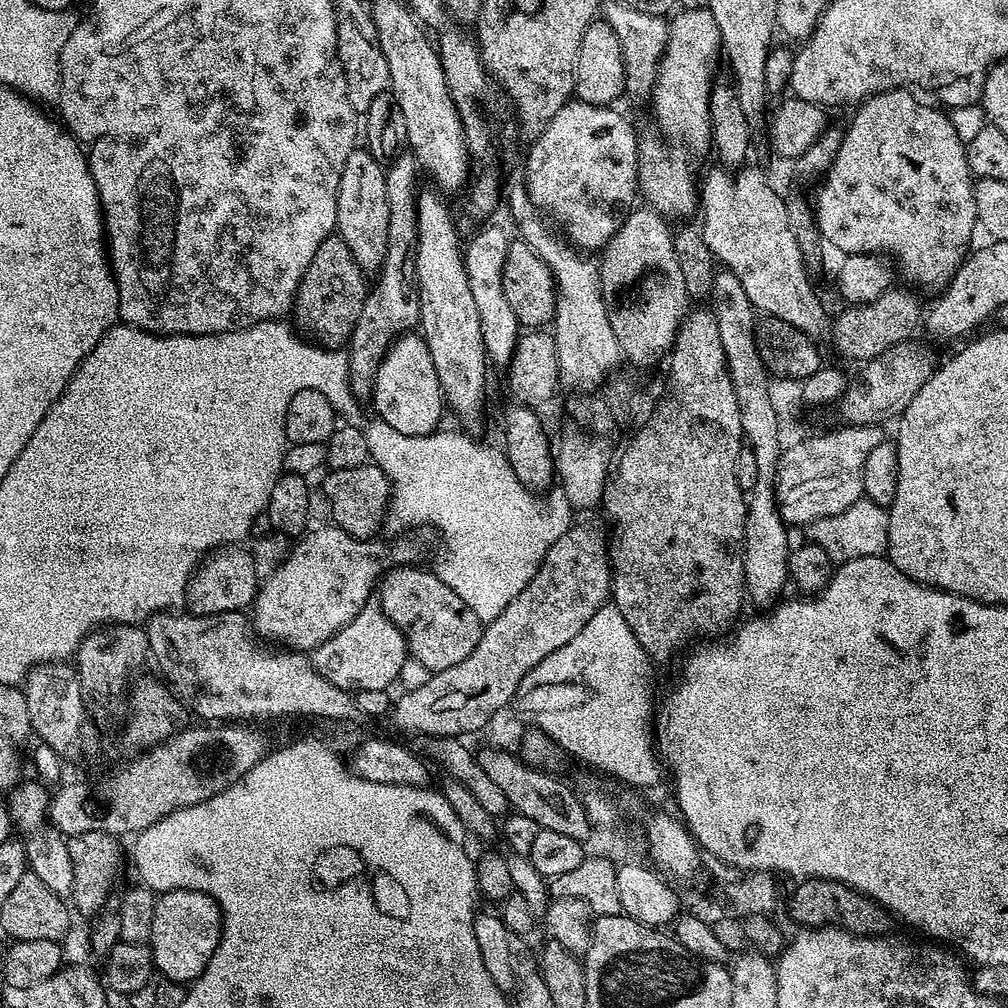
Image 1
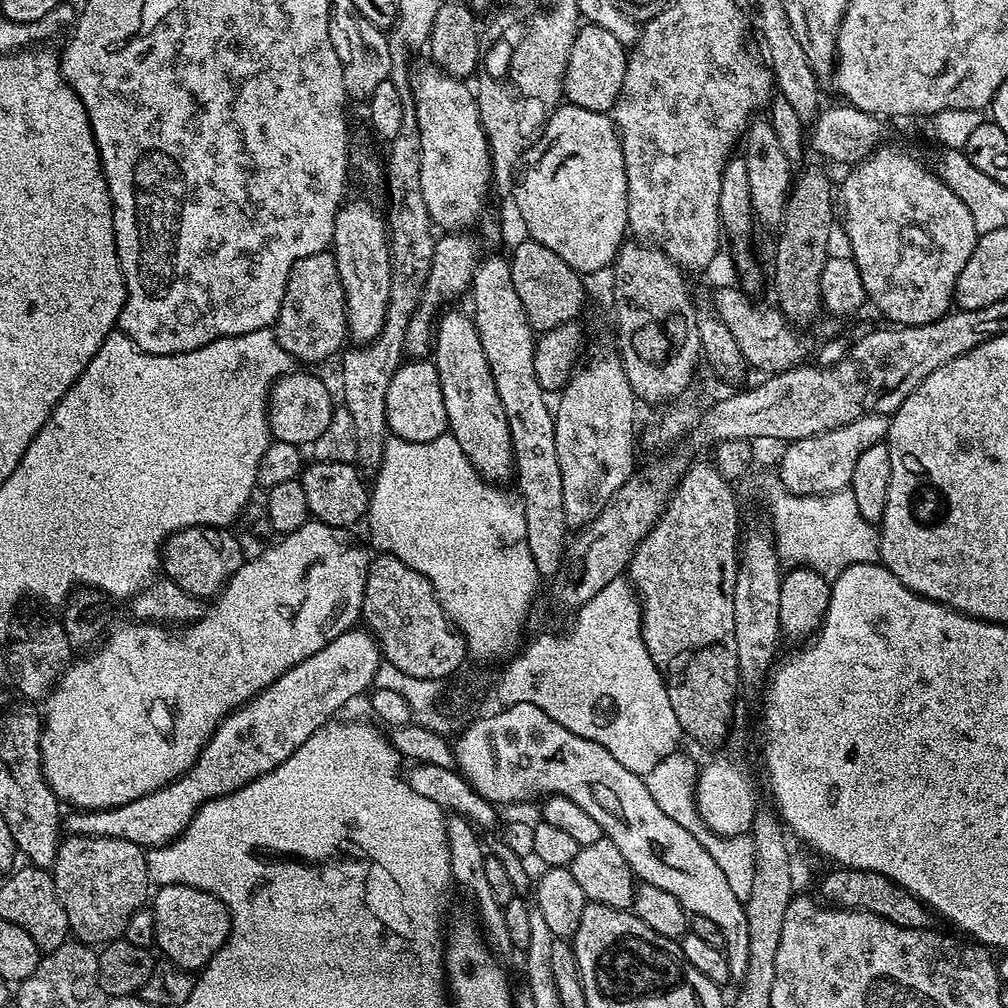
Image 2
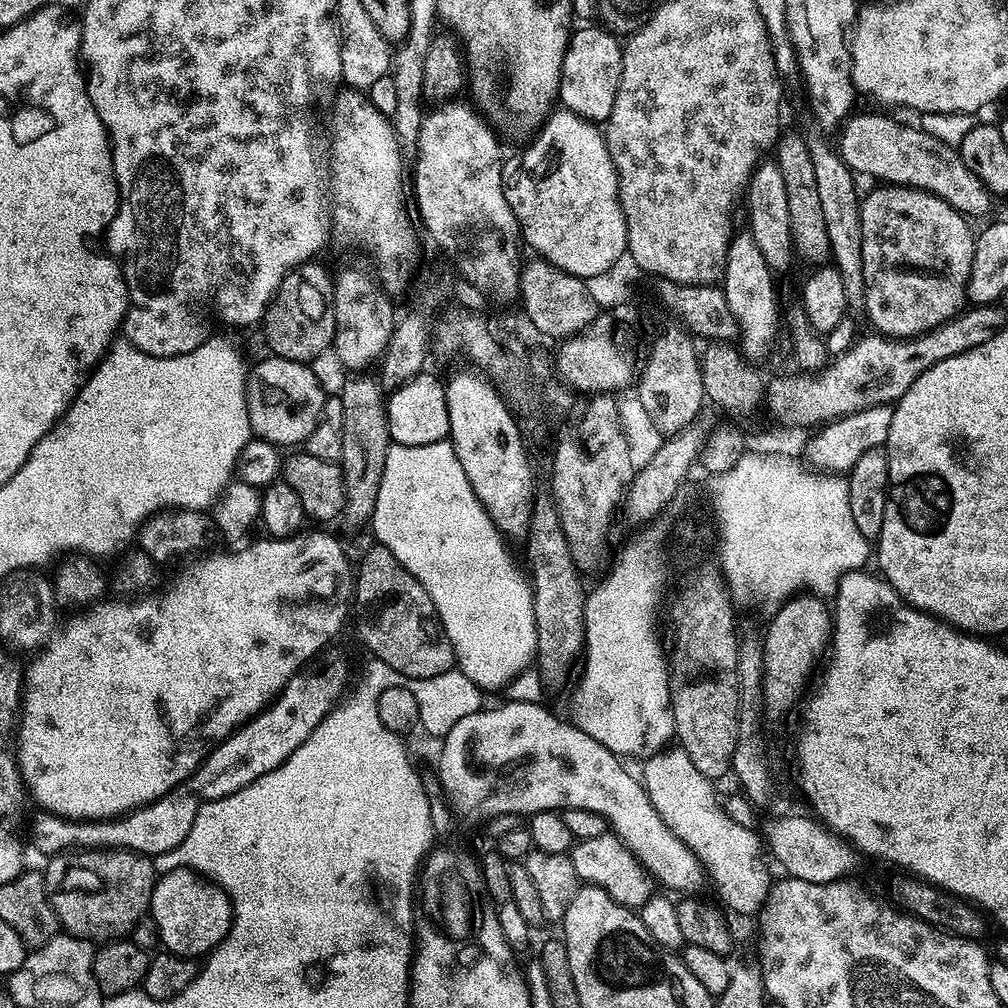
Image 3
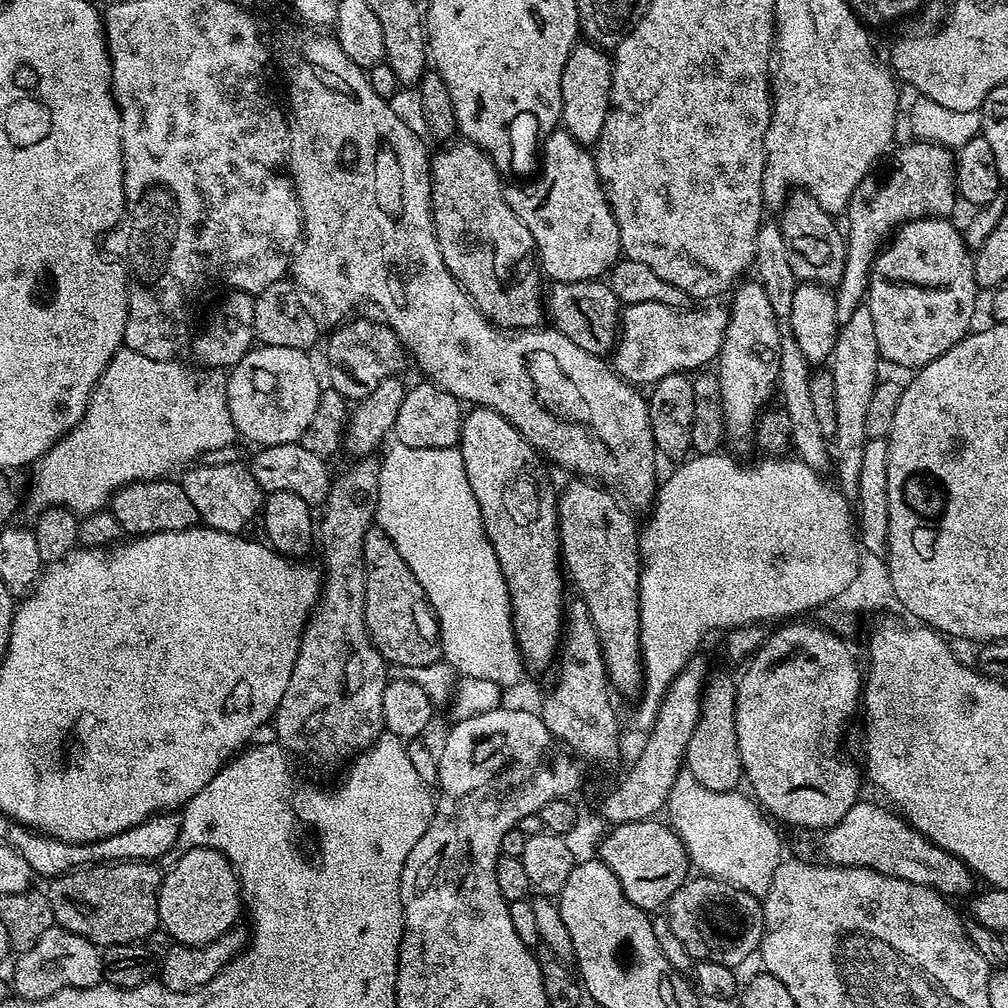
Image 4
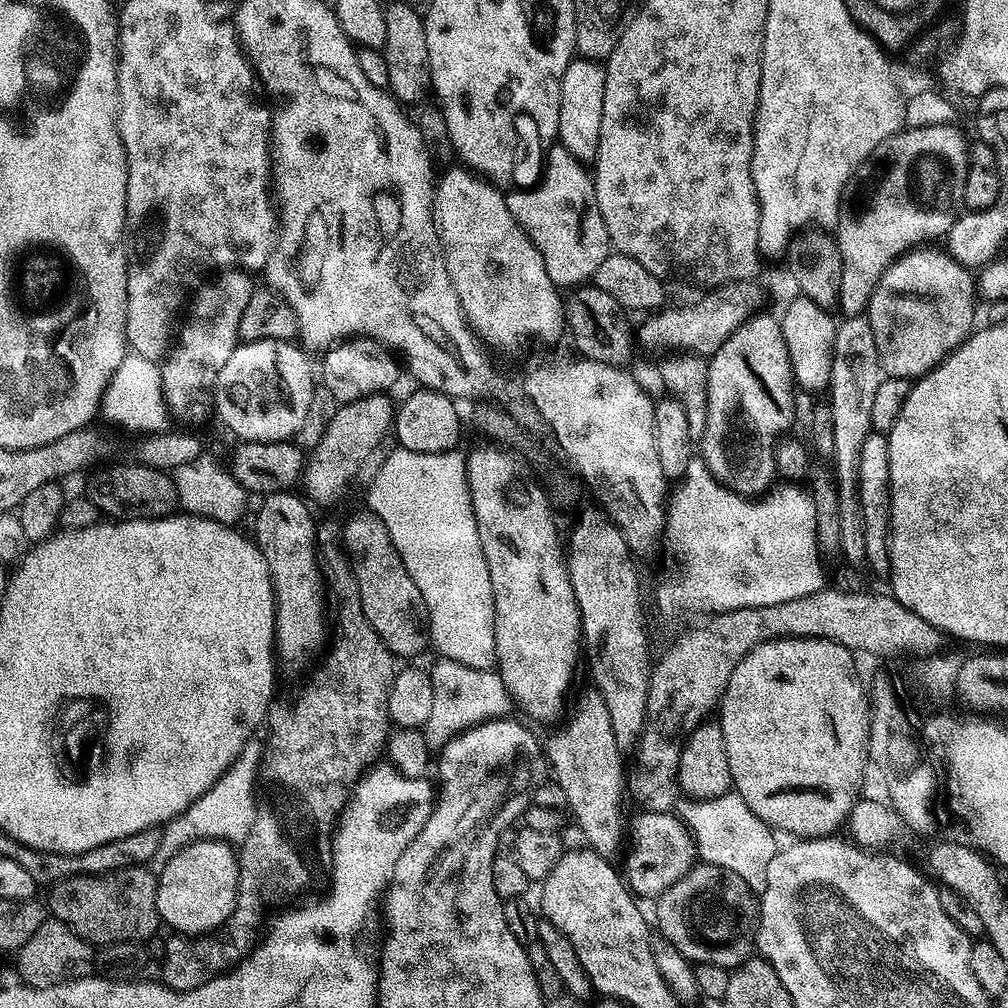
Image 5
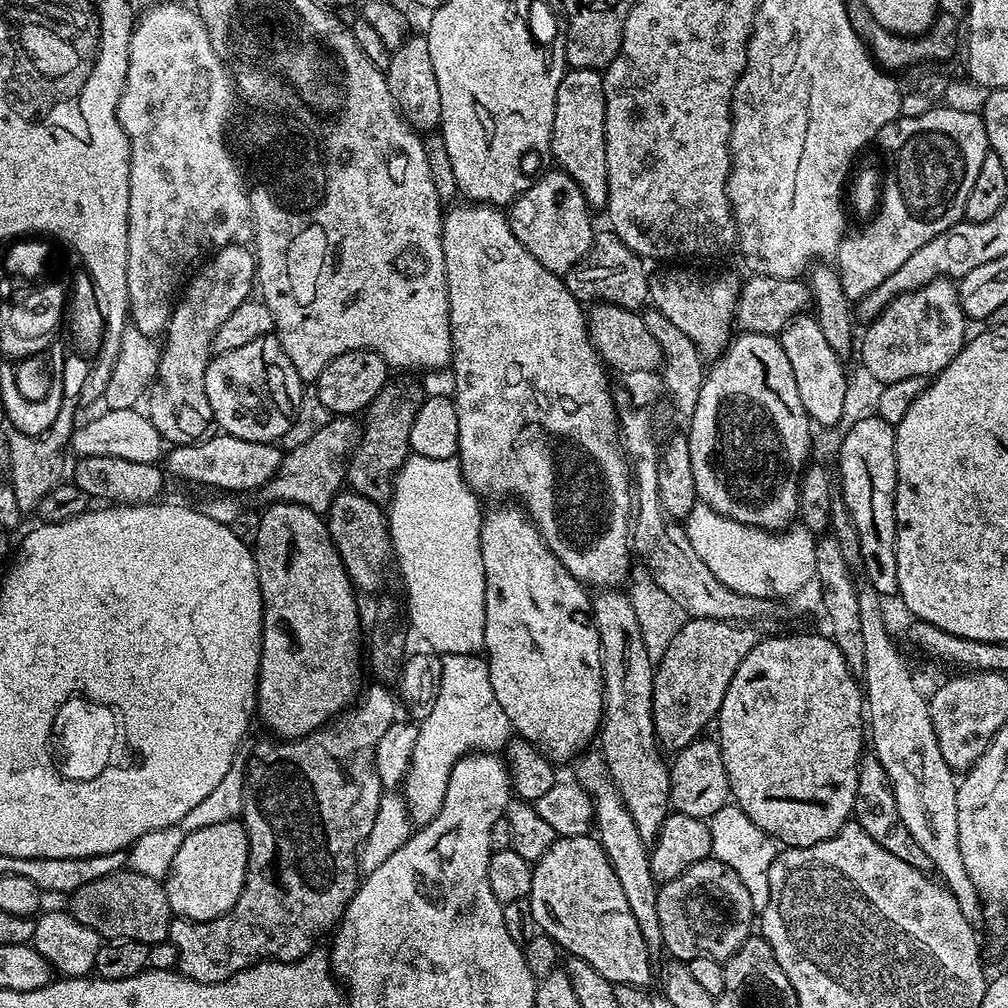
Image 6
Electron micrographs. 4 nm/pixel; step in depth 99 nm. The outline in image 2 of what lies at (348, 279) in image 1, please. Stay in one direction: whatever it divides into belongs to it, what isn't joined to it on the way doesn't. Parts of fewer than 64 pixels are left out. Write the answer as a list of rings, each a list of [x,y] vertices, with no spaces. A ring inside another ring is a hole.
[[[331,251],[310,254],[294,262],[274,331],[282,350],[286,350],[293,361],[300,363],[301,360],[304,366],[320,364],[345,347],[344,340],[348,336],[346,298],[342,290],[342,278],[338,278],[338,262]]]

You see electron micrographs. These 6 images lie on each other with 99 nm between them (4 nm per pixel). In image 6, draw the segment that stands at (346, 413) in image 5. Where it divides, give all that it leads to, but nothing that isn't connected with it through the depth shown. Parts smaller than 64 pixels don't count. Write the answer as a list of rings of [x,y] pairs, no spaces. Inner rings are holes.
[[[333,417],[307,442],[287,451],[274,478],[261,489],[269,503],[302,505],[316,515],[325,515],[333,499],[343,487],[348,474],[348,463],[362,435],[361,425],[353,417]]]

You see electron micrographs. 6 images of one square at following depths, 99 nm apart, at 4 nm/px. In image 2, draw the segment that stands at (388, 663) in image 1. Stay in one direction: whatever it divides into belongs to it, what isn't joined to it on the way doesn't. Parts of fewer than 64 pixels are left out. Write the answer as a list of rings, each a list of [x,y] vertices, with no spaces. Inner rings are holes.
[[[356,631],[343,632],[334,642],[322,646],[318,654],[310,654],[306,662],[298,662],[286,670],[282,678],[232,712],[216,728],[192,767],[177,780],[117,808],[69,811],[69,816],[67,813],[62,820],[63,831],[73,836],[122,838],[145,850],[160,848],[179,838],[203,804],[222,798],[282,766],[310,734],[335,717],[332,715],[343,704],[373,687],[378,676],[376,671],[382,665],[380,646],[371,632]]]

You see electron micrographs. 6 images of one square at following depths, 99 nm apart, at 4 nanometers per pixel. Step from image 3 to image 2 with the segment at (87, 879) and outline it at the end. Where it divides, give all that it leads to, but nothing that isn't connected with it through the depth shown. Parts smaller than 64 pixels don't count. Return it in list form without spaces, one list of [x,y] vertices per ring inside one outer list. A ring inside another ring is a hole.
[[[65,835],[50,871],[71,935],[81,944],[103,946],[121,939],[131,916],[150,900],[145,849],[122,838]]]

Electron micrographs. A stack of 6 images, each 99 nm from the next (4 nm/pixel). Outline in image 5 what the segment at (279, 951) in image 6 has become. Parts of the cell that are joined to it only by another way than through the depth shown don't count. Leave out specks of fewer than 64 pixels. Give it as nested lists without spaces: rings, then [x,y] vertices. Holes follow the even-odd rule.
[[[321,523],[316,529],[316,542],[319,555],[322,557],[322,568],[326,575],[327,589],[330,591],[330,596],[336,599],[336,632],[334,628],[334,635],[331,637],[330,647],[323,657],[323,660],[325,659],[324,666],[317,672],[312,682],[297,696],[296,701],[294,701],[293,704],[274,702],[268,707],[268,719],[266,721],[268,744],[266,740],[260,757],[258,799],[256,802],[256,813],[254,814],[254,826],[250,826],[250,834],[242,842],[242,852],[244,848],[244,852],[248,857],[243,857],[243,859],[240,860],[240,891],[236,893],[236,909],[232,911],[230,918],[226,918],[226,922],[214,932],[194,937],[183,934],[172,934],[166,939],[166,956],[158,968],[158,970],[160,970],[159,979],[167,988],[173,988],[179,992],[194,990],[198,986],[202,986],[206,982],[210,982],[214,978],[224,975],[226,972],[231,972],[237,964],[240,964],[251,954],[261,939],[262,931],[260,932],[260,927],[264,924],[264,911],[267,910],[268,904],[274,903],[275,900],[284,900],[287,896],[300,896],[303,892],[308,892],[311,888],[318,887],[320,879],[322,879],[323,876],[325,879],[326,869],[329,867],[332,858],[334,829],[337,827],[344,809],[347,808],[348,802],[351,800],[353,791],[356,785],[359,784],[361,776],[381,759],[382,753],[385,751],[388,743],[390,735],[388,703],[390,702],[390,690],[394,686],[394,678],[398,671],[398,658],[389,650],[386,646],[386,642],[382,642],[382,638],[378,638],[378,630],[374,630],[374,626],[370,626],[370,618],[366,618],[366,610],[362,610],[362,594],[358,594],[358,582],[354,578],[352,565],[348,563],[347,555],[342,547],[341,541],[338,539],[337,529],[335,532],[330,525]]]

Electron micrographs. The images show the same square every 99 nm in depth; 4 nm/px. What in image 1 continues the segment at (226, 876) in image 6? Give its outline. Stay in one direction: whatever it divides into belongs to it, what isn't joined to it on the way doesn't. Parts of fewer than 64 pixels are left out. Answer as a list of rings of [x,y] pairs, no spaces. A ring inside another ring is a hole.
[[[173,888],[156,896],[150,939],[155,971],[182,985],[204,973],[214,950],[220,945],[222,917],[213,896],[189,888]]]

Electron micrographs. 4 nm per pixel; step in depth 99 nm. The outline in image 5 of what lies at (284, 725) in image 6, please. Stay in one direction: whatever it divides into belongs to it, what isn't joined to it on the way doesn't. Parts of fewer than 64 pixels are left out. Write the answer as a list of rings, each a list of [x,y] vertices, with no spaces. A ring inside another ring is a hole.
[[[291,491],[270,492],[261,499],[264,501],[261,502],[260,509],[256,512],[254,543],[260,549],[260,553],[264,555],[264,561],[272,579],[272,593],[276,595],[275,655],[281,665],[289,664],[292,668],[300,668],[303,664],[310,663],[316,655],[319,657],[325,651],[330,632],[329,629],[328,632],[324,629],[324,604],[320,601],[323,596],[326,596],[326,576],[322,571],[321,561],[318,559],[316,542],[318,524],[317,521],[312,521],[310,510],[312,508],[300,496],[301,501],[292,495],[296,494]]]

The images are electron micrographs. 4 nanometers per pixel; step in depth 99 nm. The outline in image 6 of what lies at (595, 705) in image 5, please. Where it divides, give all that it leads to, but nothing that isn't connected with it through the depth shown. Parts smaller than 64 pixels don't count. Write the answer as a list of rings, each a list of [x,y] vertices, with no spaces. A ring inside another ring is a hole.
[[[592,750],[581,755],[575,761],[574,779],[581,784],[595,801],[594,832],[608,861],[614,866],[614,874],[618,874],[618,882],[622,882],[622,894],[626,894],[626,902],[630,902],[630,910],[634,910],[634,918],[638,918],[638,930],[642,930],[642,938],[646,942],[649,953],[664,952],[662,926],[658,926],[658,906],[656,893],[658,885],[650,870],[650,848],[638,834],[638,826],[634,826],[634,818],[630,818],[630,810],[622,802],[616,784],[608,776],[608,768],[604,765],[603,755]]]

